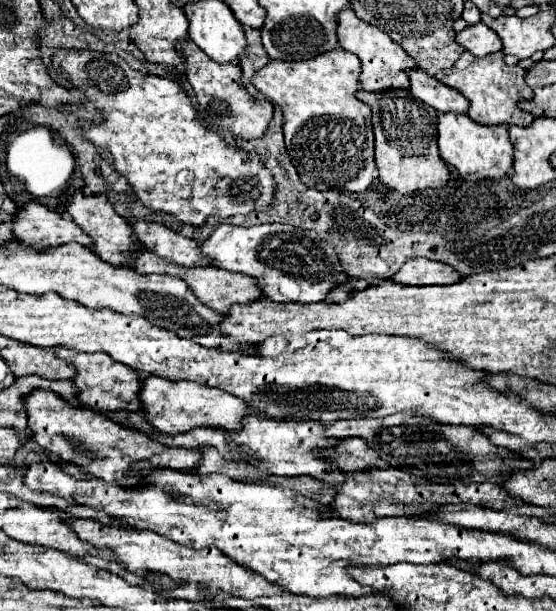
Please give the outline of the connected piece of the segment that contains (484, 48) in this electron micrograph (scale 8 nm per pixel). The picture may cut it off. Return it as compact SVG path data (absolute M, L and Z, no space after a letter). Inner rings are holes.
M482 21L476 25L468 25L464 31L460 31L456 35L456 41L476 57L484 57L484 55L502 51L500 37Z

